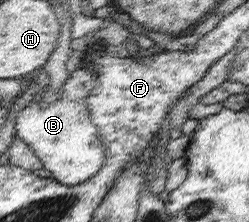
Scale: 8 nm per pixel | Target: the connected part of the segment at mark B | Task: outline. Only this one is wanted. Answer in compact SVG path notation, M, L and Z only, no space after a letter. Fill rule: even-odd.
M44 94L40 98L40 102L34 103L34 100L24 110L16 112L16 137L23 142L28 143L28 147L37 154L37 157L43 162L43 168L49 170L51 177L55 181L63 185L76 186L93 177L104 164L106 155L106 145L102 143L102 135L98 131L97 126L90 118L90 111L86 105L86 99L78 99L78 101L70 101L68 99L60 99L52 104L43 102Z

